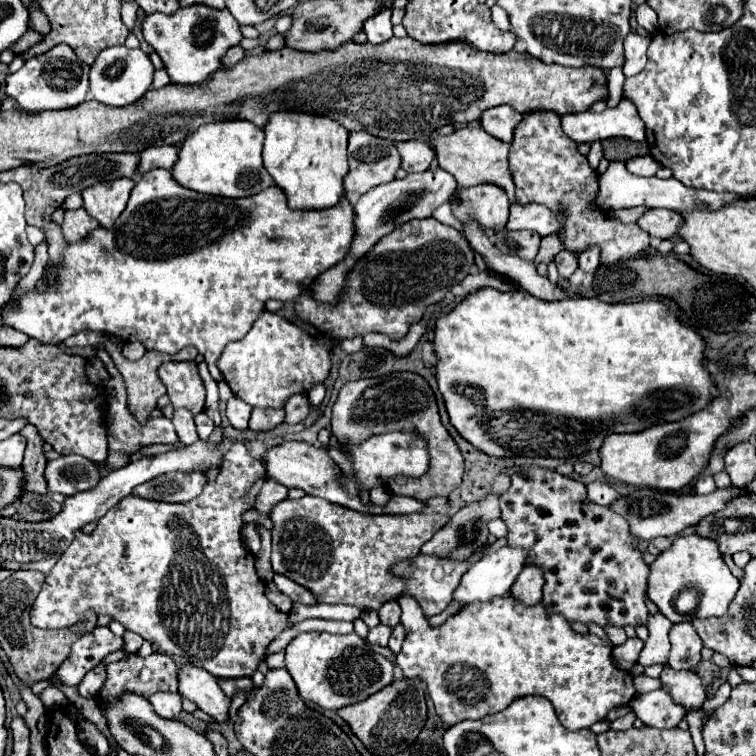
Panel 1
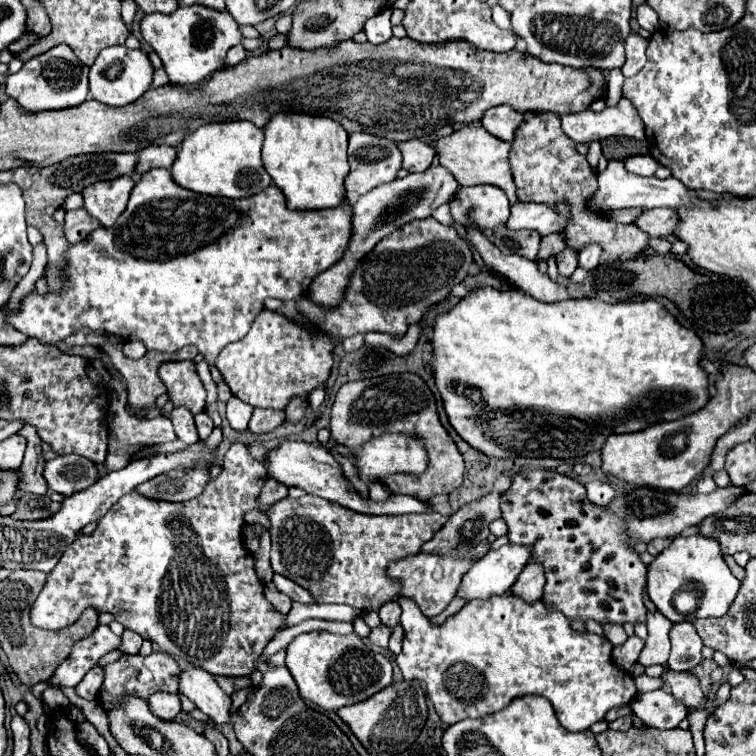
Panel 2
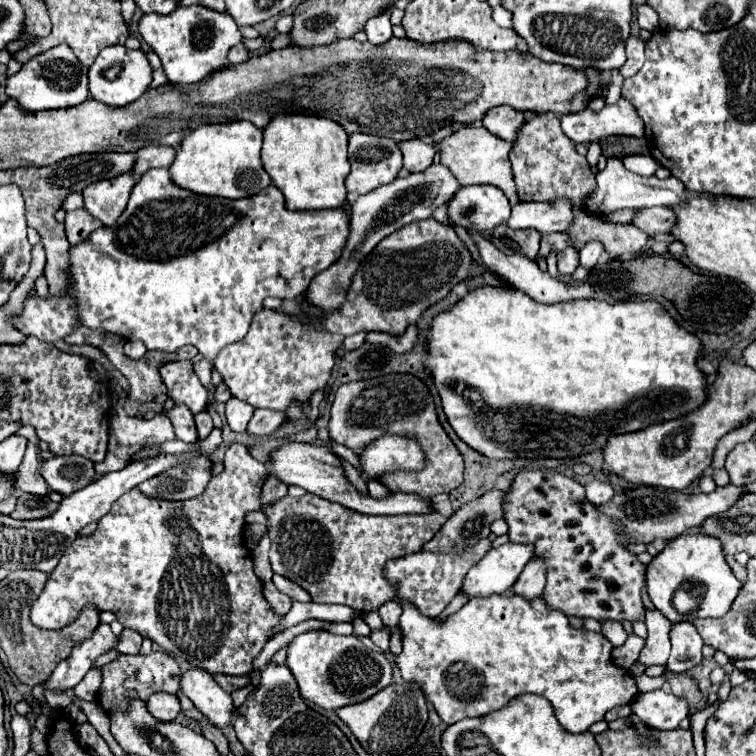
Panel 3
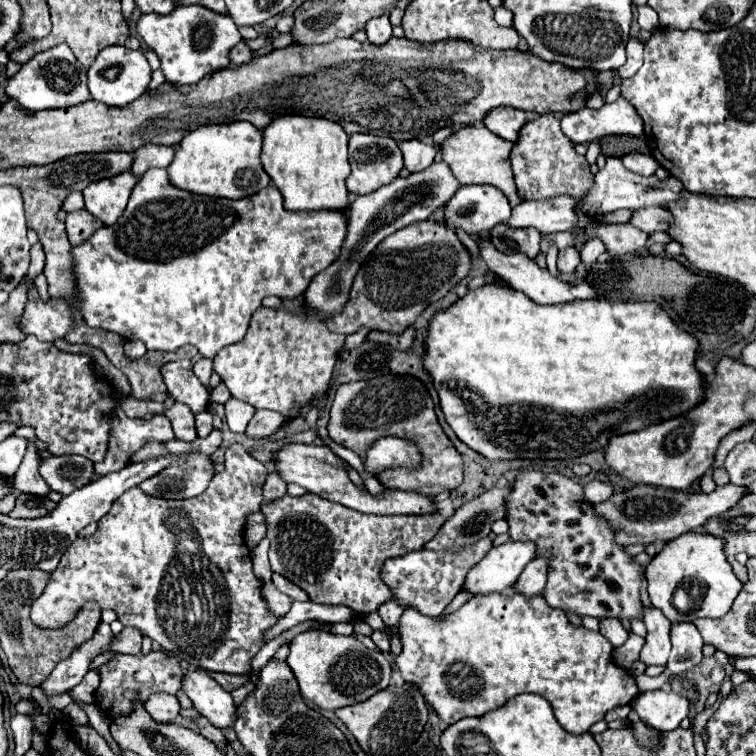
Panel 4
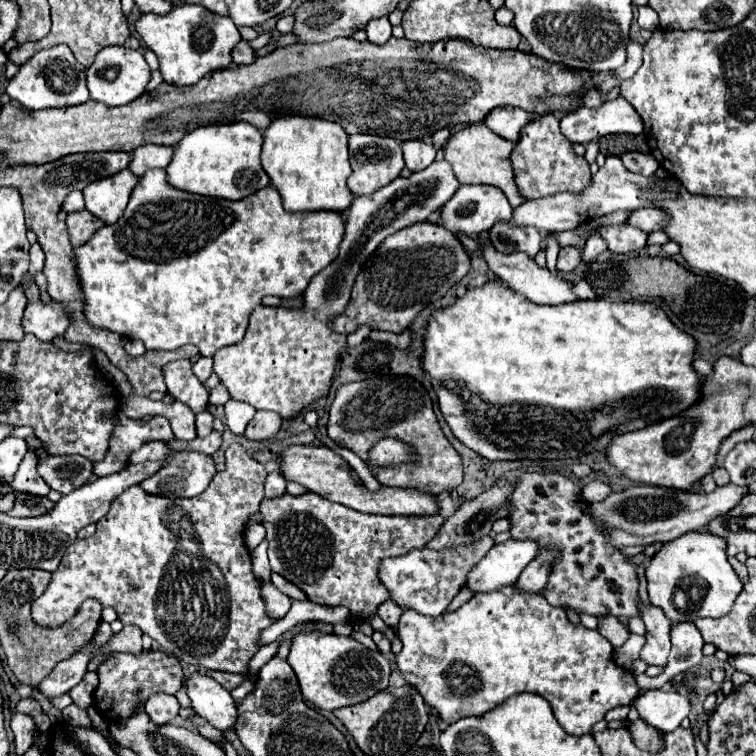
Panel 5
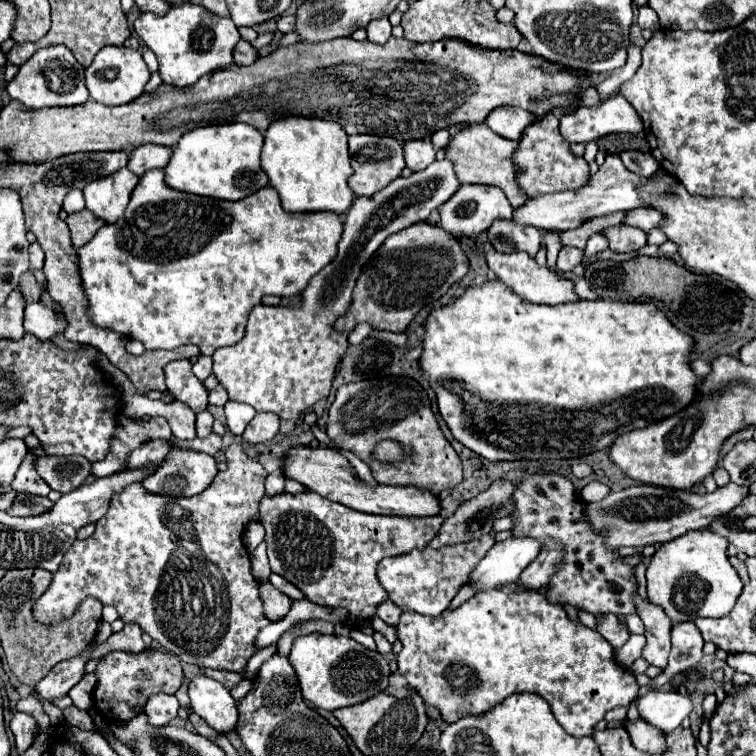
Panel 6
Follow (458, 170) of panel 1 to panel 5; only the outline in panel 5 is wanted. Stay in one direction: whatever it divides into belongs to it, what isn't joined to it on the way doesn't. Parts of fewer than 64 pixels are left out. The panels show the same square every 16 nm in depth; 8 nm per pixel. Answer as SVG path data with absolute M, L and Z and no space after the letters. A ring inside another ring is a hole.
M470 124L466 128L460 128L456 134L452 134L446 144L442 146L444 150L444 160L452 164L454 176L458 178L460 184L492 184L500 188L506 198L510 200L512 206L518 206L524 202L520 196L516 182L514 182L514 172L510 164L510 152L516 146L516 142L508 142L494 132L490 132L484 124Z

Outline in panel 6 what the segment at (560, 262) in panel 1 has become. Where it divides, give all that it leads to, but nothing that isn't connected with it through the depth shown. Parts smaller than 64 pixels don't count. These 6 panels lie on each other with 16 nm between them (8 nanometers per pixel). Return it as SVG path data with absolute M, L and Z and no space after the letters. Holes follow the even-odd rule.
M564 246L558 254L558 270L560 272L570 272L574 270L578 264L582 262L582 250L578 248L572 248L572 246Z

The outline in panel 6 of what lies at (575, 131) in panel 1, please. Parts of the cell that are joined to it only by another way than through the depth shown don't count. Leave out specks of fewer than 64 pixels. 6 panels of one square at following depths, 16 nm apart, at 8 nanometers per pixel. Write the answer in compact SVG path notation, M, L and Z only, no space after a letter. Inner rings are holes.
M624 96L604 100L596 108L580 106L576 112L568 112L560 118L560 132L568 142L592 142L606 134L640 134L642 120Z

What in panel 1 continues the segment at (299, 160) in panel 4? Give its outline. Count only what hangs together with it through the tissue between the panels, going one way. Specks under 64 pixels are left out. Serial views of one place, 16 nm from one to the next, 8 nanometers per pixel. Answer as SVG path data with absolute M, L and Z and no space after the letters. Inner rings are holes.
M274 112L264 126L264 166L272 172L276 186L286 192L288 206L294 210L322 210L338 204L344 186L342 178L348 172L346 144L348 130L328 116L304 112Z

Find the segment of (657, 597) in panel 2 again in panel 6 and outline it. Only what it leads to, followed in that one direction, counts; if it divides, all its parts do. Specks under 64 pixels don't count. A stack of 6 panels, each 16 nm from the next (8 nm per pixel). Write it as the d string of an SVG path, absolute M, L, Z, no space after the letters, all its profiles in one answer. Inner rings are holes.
M692 530L692 532L686 532L684 536L680 536L680 538L676 538L676 540L672 540L672 542L668 542L668 544L662 544L662 548L660 548L660 550L658 550L658 552L656 552L656 554L654 554L652 558L650 558L650 564L648 564L648 568L646 568L646 580L648 580L648 598L650 598L650 602L652 602L652 604L656 604L656 606L662 606L662 608L664 608L664 612L666 612L666 616L668 616L668 618L672 620L672 624L678 624L678 622L686 622L686 620L694 620L694 618L702 618L702 616L706 616L706 618L720 618L720 616L724 616L724 614L728 614L728 612L732 610L732 606L736 604L736 598L738 598L738 596L740 596L740 592L742 592L742 582L740 582L740 578L738 578L738 574L736 574L736 570L732 568L732 564L728 562L728 556L726 556L726 548L728 548L728 540L724 540L722 536L716 536L714 532L708 532L708 530ZM676 590L686 590L686 592L688 592L688 598L690 598L690 590L698 590L698 592L702 592L702 594L698 594L698 598L694 598L694 596L692 596L692 598L688 600L688 606L686 606L684 610L680 610L680 608L678 608L678 606L674 604L674 594L676 594Z

